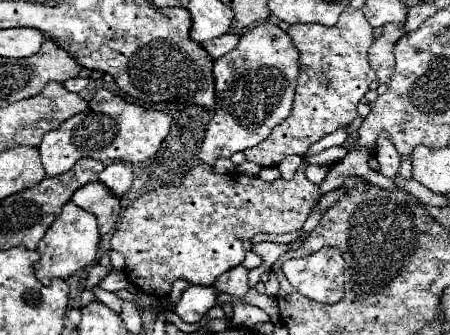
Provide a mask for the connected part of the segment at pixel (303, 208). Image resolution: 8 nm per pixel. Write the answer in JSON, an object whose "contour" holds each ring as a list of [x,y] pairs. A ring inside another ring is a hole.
{"contour":[[[302,162],[292,180],[278,178],[274,182],[264,182],[258,176],[246,176],[238,172],[220,176],[208,164],[198,164],[192,170],[184,172],[182,176],[178,170],[180,182],[176,182],[174,178],[172,184],[142,194],[126,208],[126,212],[122,212],[122,218],[118,220],[116,230],[110,238],[110,246],[112,250],[124,254],[126,258],[124,272],[128,280],[150,296],[156,298],[168,296],[174,280],[178,278],[184,278],[192,284],[212,286],[222,272],[242,264],[246,254],[246,242],[254,234],[260,232],[286,234],[302,230],[306,218],[310,216],[312,208],[318,204],[320,198],[320,186],[308,182],[304,176],[306,166],[308,162]]]}

